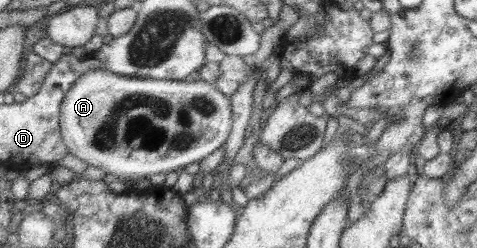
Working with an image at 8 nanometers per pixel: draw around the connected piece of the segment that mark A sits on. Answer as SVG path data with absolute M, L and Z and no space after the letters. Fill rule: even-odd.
M95 68L80 77L61 100L60 136L70 155L87 165L100 168L107 173L108 179L120 177L134 182L149 179L155 174L173 172L187 164L199 163L224 145L231 130L229 97L221 94L214 84L203 80L171 81L125 77Z

